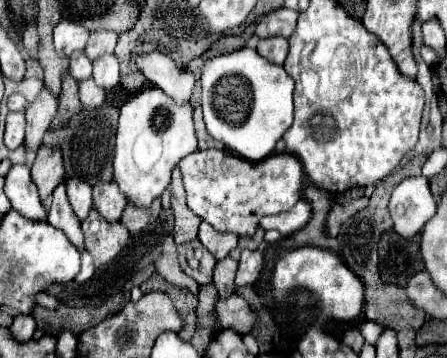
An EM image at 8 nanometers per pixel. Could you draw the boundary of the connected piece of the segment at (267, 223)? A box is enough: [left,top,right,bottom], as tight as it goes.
[260,200,310,236]

